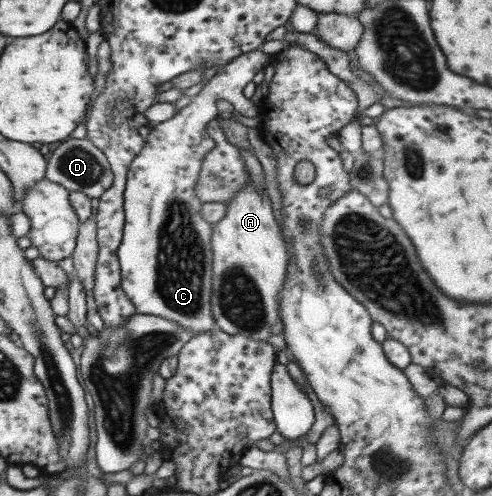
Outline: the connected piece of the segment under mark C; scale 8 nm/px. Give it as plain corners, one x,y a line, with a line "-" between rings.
257,49
233,58
219,67
217,75
207,81
203,89
180,109
175,118
155,124
147,137
147,144
128,168
124,189
124,230
117,258
120,264
121,289
135,306
135,314
159,315
171,319
177,325
193,331
194,335
211,331
217,327
211,312
211,285
213,277
213,249
211,231
213,226
201,214
204,204
196,195
196,184
204,157
215,147
214,139
206,131
206,125
218,118
217,98
232,103
243,117
261,116
263,109
256,106
243,94
243,88
264,69
267,63
274,63
274,54
265,54

